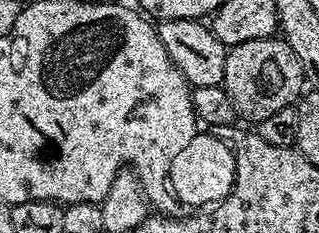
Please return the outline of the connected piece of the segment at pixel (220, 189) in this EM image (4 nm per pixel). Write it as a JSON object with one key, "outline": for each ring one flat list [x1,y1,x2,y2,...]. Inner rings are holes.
{"outline":[[196,134,177,155,169,161,167,176,159,180,159,192,171,192,179,204,179,217,190,216,196,210,206,209,224,200,235,184,235,154,226,139,214,134]]}

